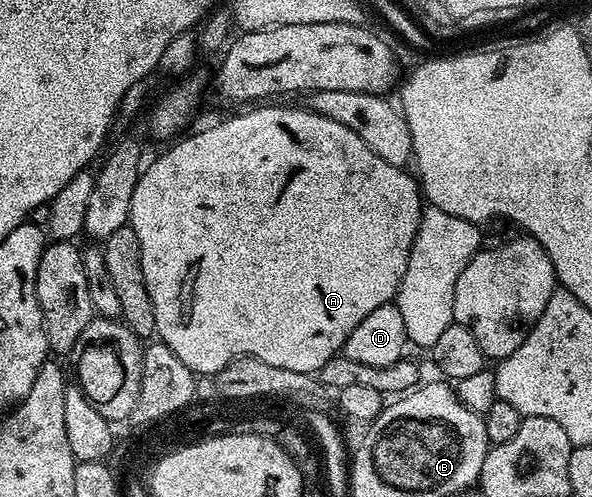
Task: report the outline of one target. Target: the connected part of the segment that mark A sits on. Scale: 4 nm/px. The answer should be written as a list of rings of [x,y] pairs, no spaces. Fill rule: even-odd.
[[[269,102],[264,106],[249,106],[238,111],[241,112],[238,116],[229,116],[226,120],[221,120],[218,124],[213,124],[210,128],[195,133],[194,136],[189,136],[190,134],[182,135],[176,141],[178,144],[170,150],[169,156],[161,156],[158,160],[151,161],[149,166],[147,164],[144,167],[143,178],[137,181],[137,187],[133,191],[134,196],[131,198],[128,227],[136,228],[137,237],[143,242],[143,263],[145,266],[143,276],[145,277],[147,294],[151,294],[155,306],[157,336],[168,343],[169,349],[175,354],[175,358],[179,358],[179,362],[183,362],[183,366],[192,368],[194,373],[200,374],[202,377],[204,377],[203,375],[212,377],[227,367],[231,361],[237,360],[241,356],[254,356],[271,366],[283,366],[283,370],[316,374],[323,366],[323,362],[327,362],[332,356],[338,355],[344,349],[351,330],[355,330],[355,326],[359,326],[361,317],[371,314],[371,310],[379,310],[379,306],[390,303],[396,297],[399,286],[403,282],[409,251],[415,242],[415,234],[419,230],[419,222],[423,211],[423,192],[416,179],[413,179],[414,181],[409,180],[404,167],[395,167],[391,162],[383,162],[383,158],[379,158],[379,154],[375,154],[375,150],[371,150],[371,146],[367,146],[367,142],[363,142],[363,138],[359,138],[359,134],[355,134],[355,130],[345,130],[340,122],[329,122],[327,117],[323,114],[315,114],[313,109],[308,106],[284,108],[281,104],[284,103]]]

